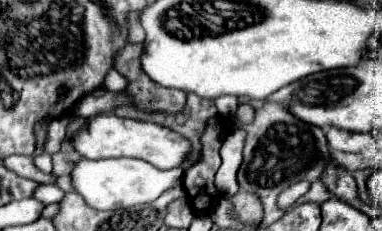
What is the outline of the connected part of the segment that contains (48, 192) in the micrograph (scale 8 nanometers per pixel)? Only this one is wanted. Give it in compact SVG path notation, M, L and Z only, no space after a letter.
M40 184L40 188L36 188L36 192L34 192L34 198L38 198L44 204L60 202L62 196L66 196L66 192L54 184Z

